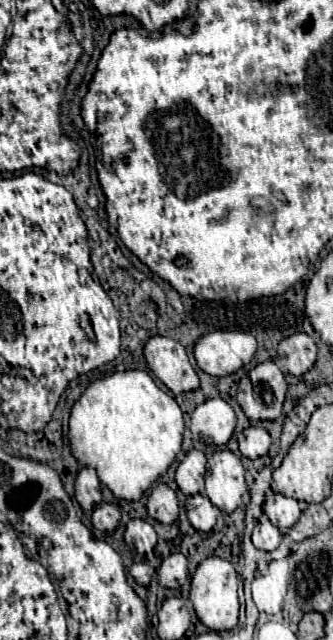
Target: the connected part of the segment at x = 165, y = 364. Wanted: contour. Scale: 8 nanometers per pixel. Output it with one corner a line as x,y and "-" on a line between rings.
151,337
145,343
145,361
173,393
185,393
199,387
199,377
187,359
185,347
169,337

